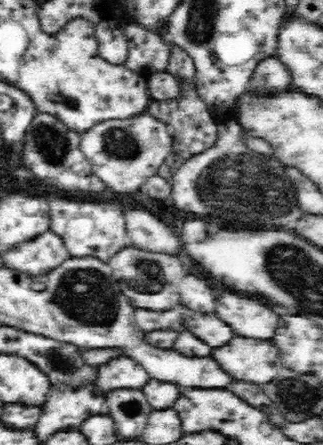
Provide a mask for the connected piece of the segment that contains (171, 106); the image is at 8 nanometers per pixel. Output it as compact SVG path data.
M185 90L185 95L177 99L152 100L147 114L168 125L174 138L171 156L169 155L169 158L164 160L165 164L161 164L158 170L158 174L163 178L169 178L188 158L215 144L218 130L217 120L210 114L210 110L207 109L207 105L197 91Z

